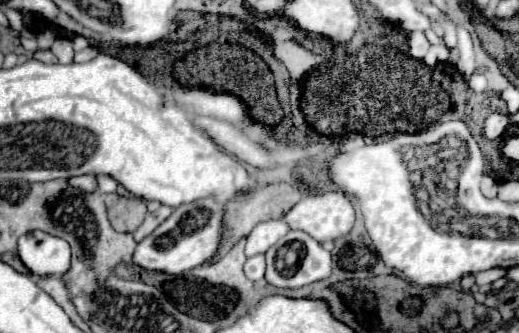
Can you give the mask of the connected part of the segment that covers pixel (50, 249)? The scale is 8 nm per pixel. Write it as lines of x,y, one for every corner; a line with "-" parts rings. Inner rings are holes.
35,230
19,238
17,256
35,278
61,276
69,270
71,250
63,238

